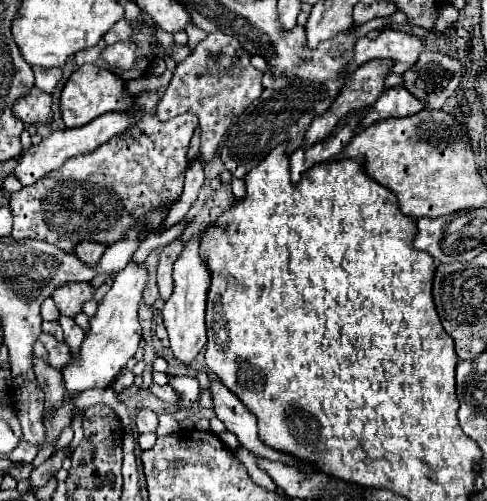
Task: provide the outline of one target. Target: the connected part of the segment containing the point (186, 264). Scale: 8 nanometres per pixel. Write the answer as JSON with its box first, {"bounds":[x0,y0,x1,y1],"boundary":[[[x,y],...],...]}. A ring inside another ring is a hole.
{"bounds":[162,223,214,361],"boundary":[[[204,223],[200,227],[200,231],[196,235],[192,235],[188,239],[188,243],[184,245],[184,251],[180,253],[178,261],[174,263],[172,269],[172,277],[174,277],[174,293],[170,295],[170,299],[166,301],[164,309],[162,309],[162,317],[164,317],[164,325],[168,329],[168,337],[170,337],[170,347],[172,353],[178,361],[192,361],[200,349],[206,345],[206,325],[204,325],[204,313],[206,313],[206,293],[210,287],[210,269],[206,265],[206,261],[200,257],[200,241],[202,241],[202,233],[212,227],[214,223]]]}

